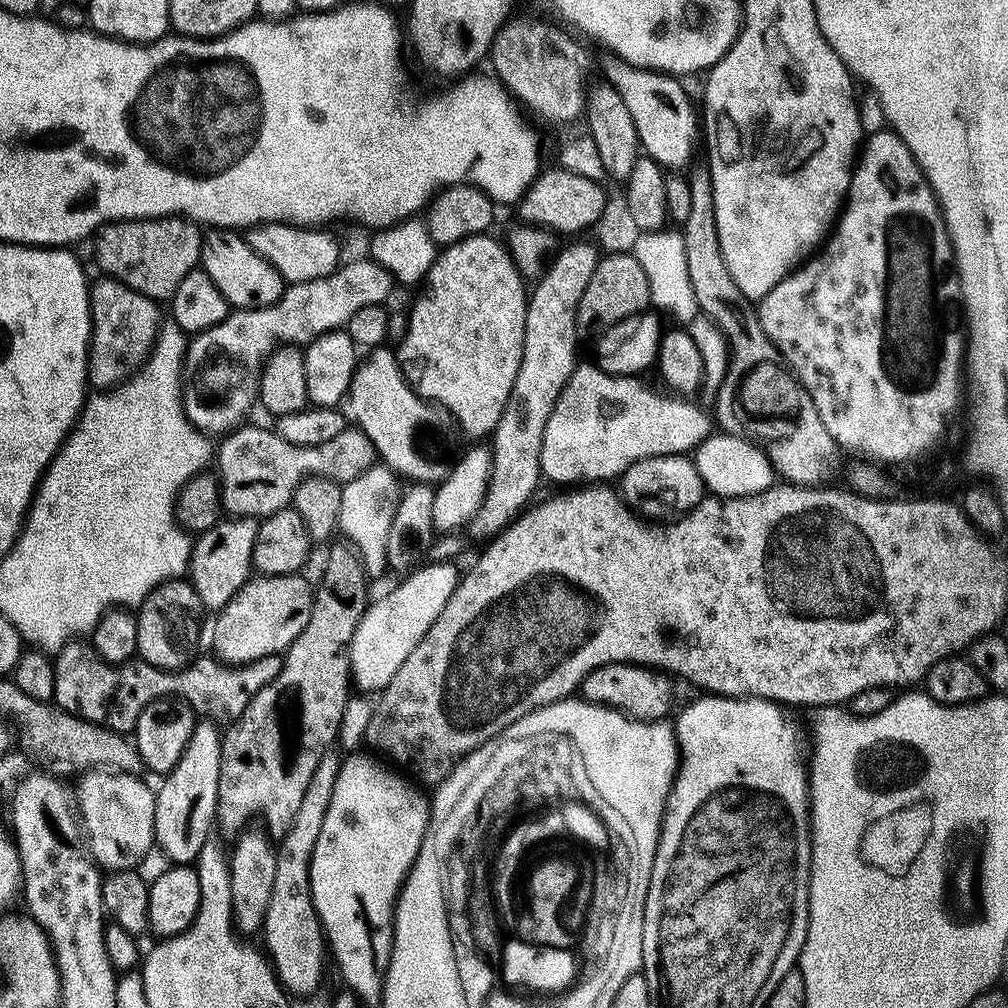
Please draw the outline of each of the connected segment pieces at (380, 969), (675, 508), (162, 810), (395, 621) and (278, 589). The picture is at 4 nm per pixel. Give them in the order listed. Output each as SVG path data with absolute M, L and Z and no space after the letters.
M363 752L349 753L340 763L339 772L336 775L334 789L330 794L330 806L326 810L326 818L322 818L322 834L318 834L318 842L314 846L314 854L310 864L310 890L316 916L320 919L320 927L323 928L327 947L336 955L336 964L340 967L340 976L345 980L347 987L356 993L356 997L365 1005L379 1005L384 998L384 974L388 970L388 963L392 957L392 935L394 934L394 922L396 921L396 897L400 894L400 888L404 885L404 879L408 871L412 869L412 863L416 861L416 855L425 847L428 835L429 822L429 797L418 790L415 783L410 784L405 775L392 769L377 757L370 757Z
M684 454L647 456L634 462L619 477L618 491L629 508L652 522L663 521L673 514L686 514L706 498L706 489L696 469L695 459Z
M207 718L199 719L190 736L190 741L186 744L186 750L182 752L182 758L178 760L174 770L161 781L161 788L155 789L154 830L156 835L154 840L158 848L172 859L169 861L173 865L191 865L198 858L204 843L213 835L216 819L215 806L218 802L218 774L221 773L221 742L222 732L219 725Z
M428 562L425 568L417 567L405 575L409 576L397 588L390 589L381 600L373 599L364 609L350 649L350 676L355 687L357 684L365 688L365 693L376 694L398 674L398 666L410 658L410 650L414 650L426 630L434 626L434 618L442 614L442 606L446 606L450 594L454 594L458 583L454 565L452 562Z
M256 574L244 583L226 602L224 608L215 613L216 625L212 628L212 644L215 655L226 664L253 664L258 658L275 656L287 652L288 647L306 630L310 622L310 610L314 595L313 585L308 585L304 574L268 576Z

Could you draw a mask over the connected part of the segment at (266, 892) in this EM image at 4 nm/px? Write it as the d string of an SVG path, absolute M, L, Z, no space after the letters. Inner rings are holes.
M263 827L244 828L235 837L228 857L230 870L230 902L232 903L232 923L236 925L237 933L259 933L264 926L266 910L270 906L270 894L274 894L274 874L278 874L276 861L277 845Z

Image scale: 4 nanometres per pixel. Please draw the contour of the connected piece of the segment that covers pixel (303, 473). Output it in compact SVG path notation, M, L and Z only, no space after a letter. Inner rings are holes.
M250 424L233 429L223 440L214 460L218 466L221 507L236 518L270 517L291 505L296 488L307 477L328 477L343 486L372 468L378 458L375 445L358 426L346 426L337 437L310 447L296 446L273 429Z

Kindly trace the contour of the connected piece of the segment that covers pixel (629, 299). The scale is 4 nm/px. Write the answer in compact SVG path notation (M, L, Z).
M609 252L597 259L594 274L590 274L590 282L586 282L582 302L578 302L576 326L581 333L594 332L593 334L596 334L617 320L643 313L651 304L650 281L638 259L632 252Z

